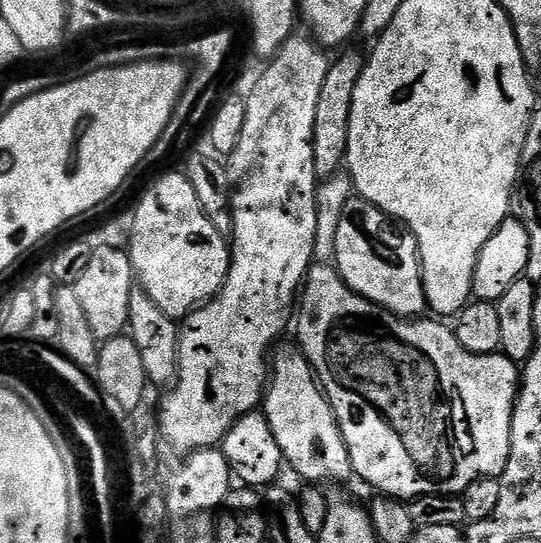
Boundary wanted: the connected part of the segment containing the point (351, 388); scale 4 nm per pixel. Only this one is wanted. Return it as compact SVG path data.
M330 262L315 263L306 273L304 287L300 292L300 307L296 312L297 347L301 348L302 353L306 355L306 361L313 366L314 375L318 377L318 383L326 394L326 400L332 406L334 417L340 426L340 434L348 446L353 475L359 476L364 483L371 484L376 490L375 493L392 496L395 500L403 502L412 501L418 496L458 496L468 486L472 486L472 482L501 477L510 453L512 414L520 387L519 365L509 356L498 352L472 354L472 350L464 350L464 346L460 346L460 338L456 338L454 329L449 323L438 318L426 319L395 316L393 312L388 312L368 298L356 294L344 283L337 267Z

